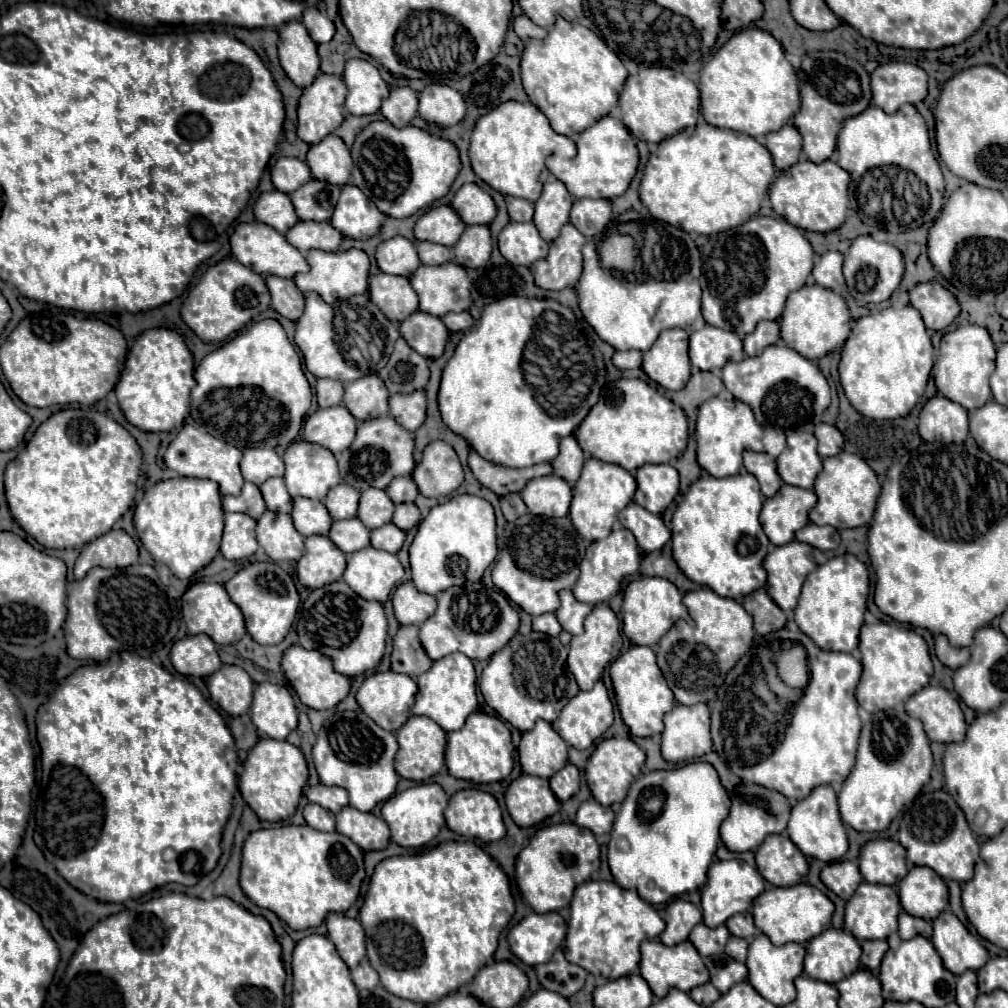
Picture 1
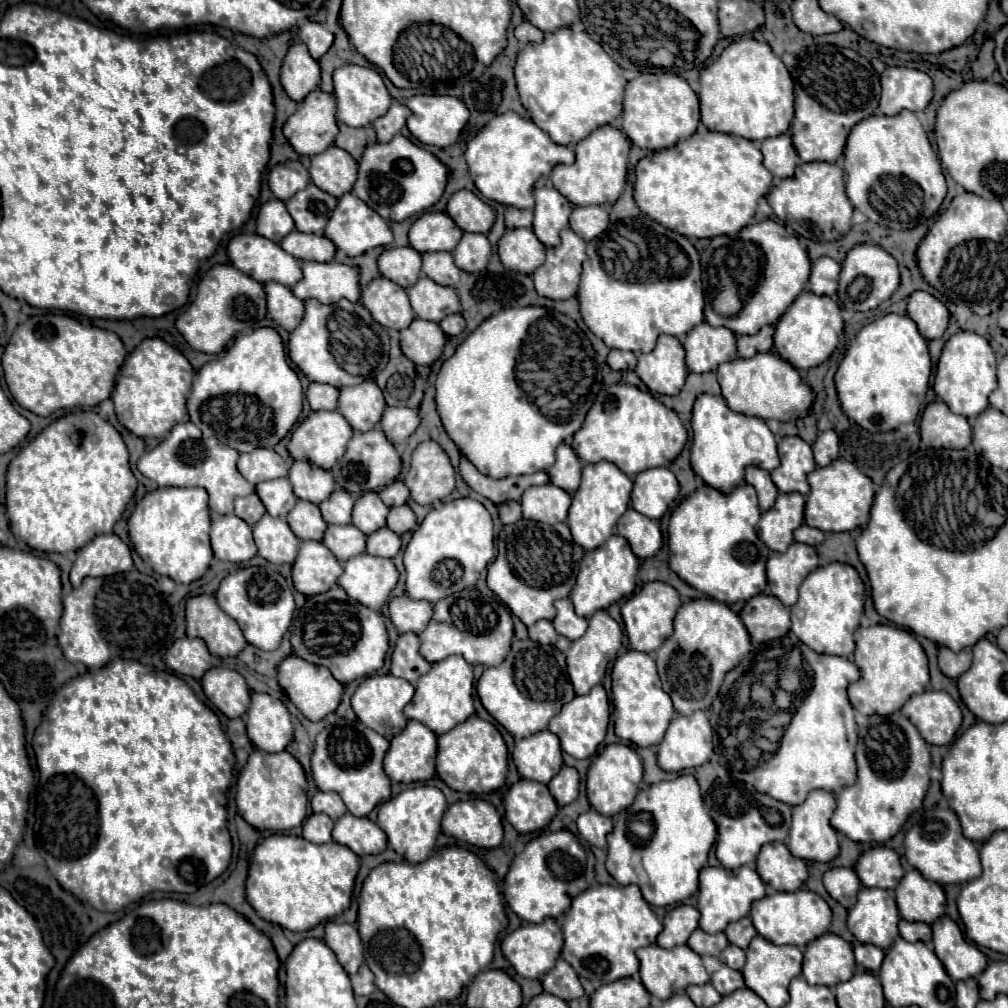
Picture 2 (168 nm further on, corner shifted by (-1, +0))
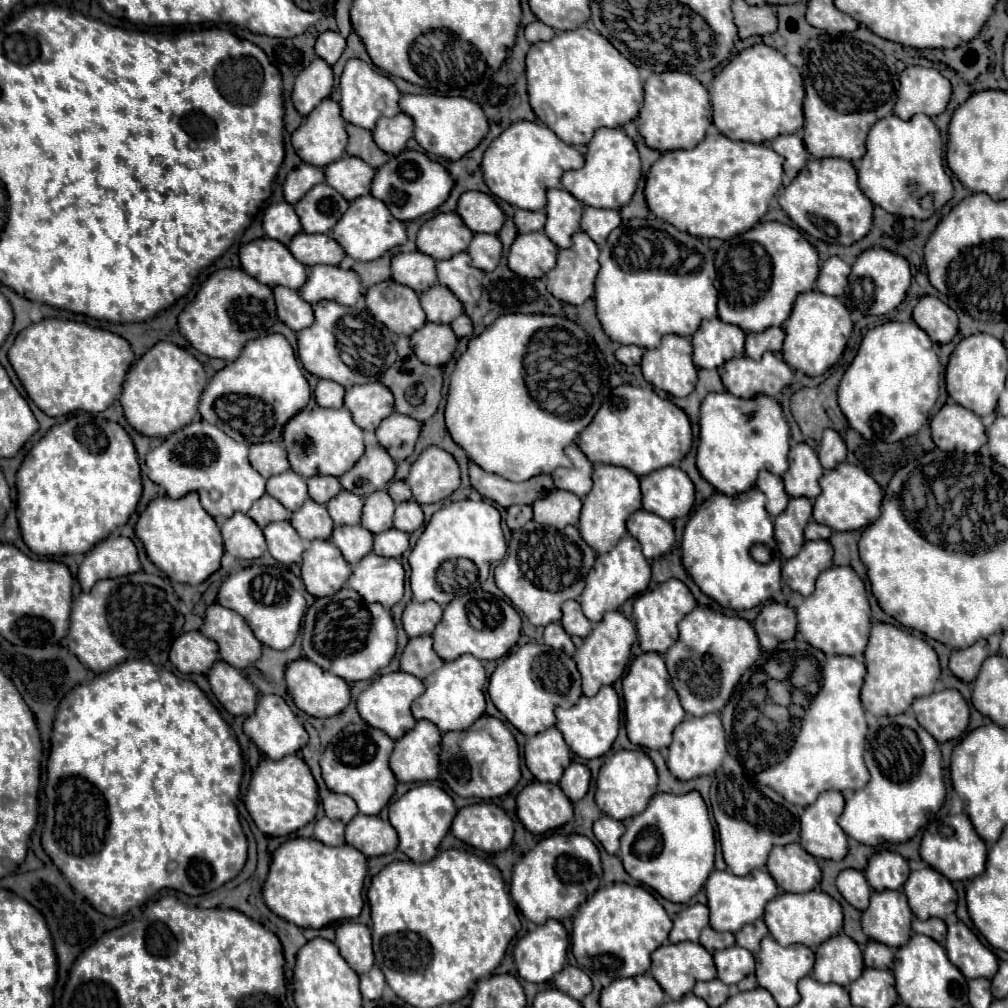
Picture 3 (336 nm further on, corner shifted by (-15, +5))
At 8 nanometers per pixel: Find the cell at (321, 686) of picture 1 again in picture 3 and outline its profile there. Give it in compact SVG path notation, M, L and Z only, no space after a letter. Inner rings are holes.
M298 658L298 660L288 664L288 668L286 668L286 688L288 688L288 694L294 700L296 708L306 712L308 716L314 716L314 718L336 716L350 702L348 684L342 678L330 674L328 670L322 670L318 664L312 664L312 660L306 660L306 658Z

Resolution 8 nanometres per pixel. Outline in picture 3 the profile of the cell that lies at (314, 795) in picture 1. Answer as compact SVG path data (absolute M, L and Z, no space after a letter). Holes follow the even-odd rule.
M328 792L322 798L322 806L324 806L324 812L330 820L340 820L344 824L348 824L358 814L356 802L350 796L344 796L344 794Z

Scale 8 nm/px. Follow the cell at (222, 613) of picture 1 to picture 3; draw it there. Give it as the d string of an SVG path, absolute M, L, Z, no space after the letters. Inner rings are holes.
M220 604L208 606L200 632L214 640L222 660L238 670L256 664L262 654L262 644L256 640L244 618Z

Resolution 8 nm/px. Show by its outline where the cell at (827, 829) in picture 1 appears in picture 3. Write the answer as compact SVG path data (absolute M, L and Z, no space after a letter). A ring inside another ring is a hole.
M836 790L822 792L800 818L800 846L822 860L842 860L848 852L848 836L838 826L844 798Z

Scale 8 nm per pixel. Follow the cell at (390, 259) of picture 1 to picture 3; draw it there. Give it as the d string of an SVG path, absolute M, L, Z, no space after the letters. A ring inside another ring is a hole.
M422 252L396 254L392 258L392 280L412 288L416 294L436 284L436 260Z

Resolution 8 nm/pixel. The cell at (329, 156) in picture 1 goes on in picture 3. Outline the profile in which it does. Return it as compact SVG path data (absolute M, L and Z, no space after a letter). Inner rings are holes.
M342 156L324 168L326 182L336 188L348 202L370 194L370 184L376 170L370 168L364 160L354 156Z

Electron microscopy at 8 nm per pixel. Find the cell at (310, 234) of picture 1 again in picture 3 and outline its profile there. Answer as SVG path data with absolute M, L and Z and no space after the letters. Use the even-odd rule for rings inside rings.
M300 232L292 238L292 242L288 244L288 250L304 266L316 266L316 264L338 266L340 260L344 258L344 250L330 234Z

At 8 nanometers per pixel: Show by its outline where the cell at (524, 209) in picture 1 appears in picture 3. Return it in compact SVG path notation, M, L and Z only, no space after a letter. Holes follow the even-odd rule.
M516 210L514 214L514 224L518 226L518 232L542 232L546 222L546 214L540 212L528 212L528 210Z

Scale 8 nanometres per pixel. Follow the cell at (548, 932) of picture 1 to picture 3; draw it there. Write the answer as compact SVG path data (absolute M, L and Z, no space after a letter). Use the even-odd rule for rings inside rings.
M556 920L536 926L514 946L514 964L520 978L528 982L548 982L564 968L568 934Z

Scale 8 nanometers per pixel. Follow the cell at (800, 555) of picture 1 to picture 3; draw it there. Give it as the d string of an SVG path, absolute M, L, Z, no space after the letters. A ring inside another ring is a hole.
M812 540L804 542L798 556L790 558L782 566L782 578L784 582L800 592L802 596L810 596L814 592L814 582L820 570L826 570L832 566L834 550L828 540Z

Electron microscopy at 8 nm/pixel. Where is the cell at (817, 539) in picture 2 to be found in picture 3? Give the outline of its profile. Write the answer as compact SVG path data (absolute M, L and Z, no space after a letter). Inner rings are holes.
M810 520L808 524L806 524L806 528L804 528L804 538L806 540L820 540L820 538L830 538L830 528L828 526L822 526L822 524L818 524L818 522L814 522L814 520Z

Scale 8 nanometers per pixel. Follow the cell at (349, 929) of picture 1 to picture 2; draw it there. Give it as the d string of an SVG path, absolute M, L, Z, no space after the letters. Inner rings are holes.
M326 923L326 945L336 953L340 965L346 973L356 973L364 961L362 957L362 941L358 937L358 929L350 923Z

